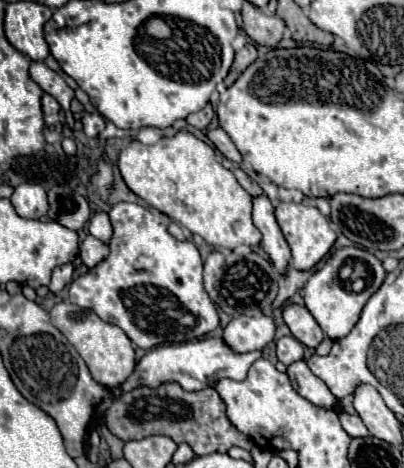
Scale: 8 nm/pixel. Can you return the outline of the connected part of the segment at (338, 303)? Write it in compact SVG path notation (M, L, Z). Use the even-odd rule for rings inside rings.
M354 246L336 250L326 260L326 264L320 270L316 270L310 276L310 280L306 282L306 286L304 286L306 308L330 340L344 338L358 322L366 300L384 282L384 276L386 276L386 272L384 272L380 260L372 252L362 250L362 248L354 248ZM346 272L348 272L348 276L346 276Z

